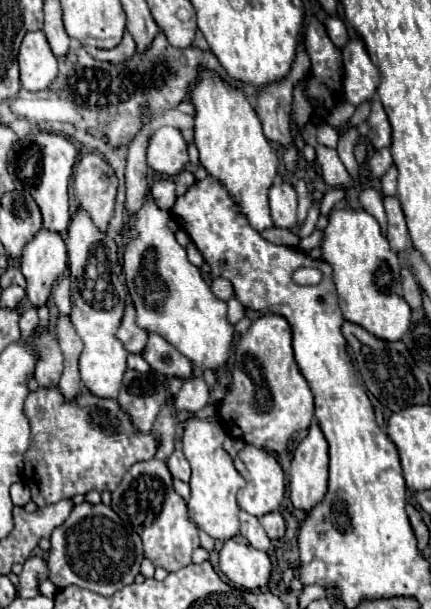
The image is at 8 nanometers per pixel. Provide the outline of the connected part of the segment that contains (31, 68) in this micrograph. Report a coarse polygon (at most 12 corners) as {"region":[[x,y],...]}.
{"region":[[42,30],[24,36],[18,54],[20,82],[46,90],[58,70]]}

